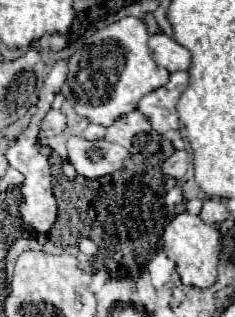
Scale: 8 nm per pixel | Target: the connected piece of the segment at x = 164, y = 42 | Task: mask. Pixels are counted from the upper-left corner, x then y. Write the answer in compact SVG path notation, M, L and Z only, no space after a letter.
M154 34L154 36L150 36L148 46L150 46L152 58L158 66L166 68L168 72L188 70L190 52L184 46L180 46L178 42L174 42L174 38L170 38L166 34Z

